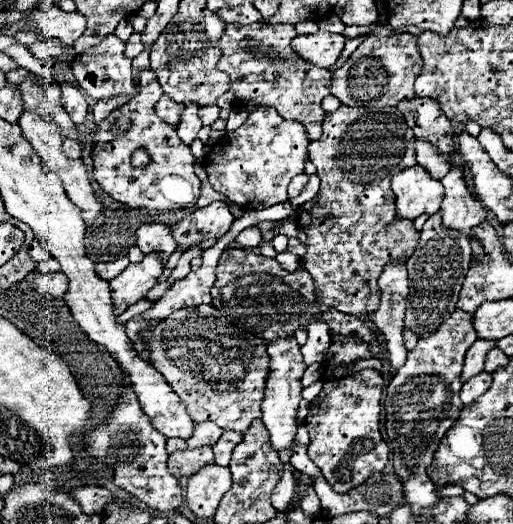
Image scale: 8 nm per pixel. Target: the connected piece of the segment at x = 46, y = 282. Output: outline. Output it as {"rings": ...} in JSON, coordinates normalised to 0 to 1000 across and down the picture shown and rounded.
{"rings":[[[121,517],[86,521],[68,534],[66,542],[74,559],[101,567],[101,571],[113,571],[133,552],[133,529]]]}

